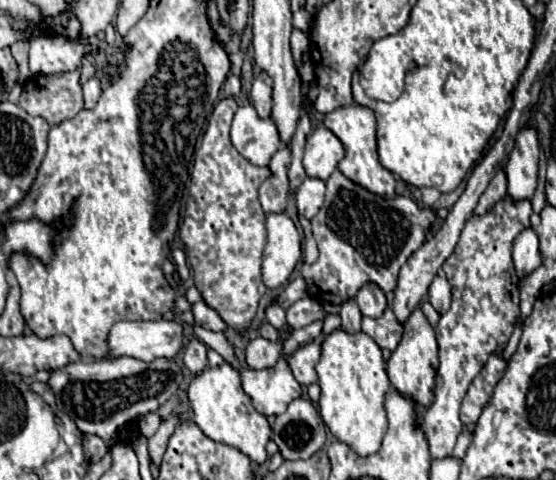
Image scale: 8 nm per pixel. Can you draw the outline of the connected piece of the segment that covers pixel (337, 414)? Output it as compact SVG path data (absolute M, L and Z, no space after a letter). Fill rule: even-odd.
M335 330L323 340L317 376L321 386L319 412L331 434L361 458L377 454L387 432L383 400L391 388L381 348L365 332L347 334L343 330Z

